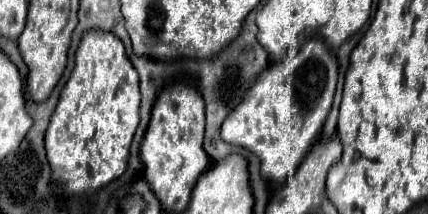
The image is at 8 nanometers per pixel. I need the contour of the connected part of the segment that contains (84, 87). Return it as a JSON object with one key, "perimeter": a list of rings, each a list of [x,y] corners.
{"perimeter":[[[87,31],[81,37],[79,49],[75,53],[75,69],[59,97],[57,109],[51,117],[45,145],[47,159],[53,169],[53,179],[57,181],[57,193],[61,197],[77,197],[95,193],[99,187],[123,175],[129,157],[129,145],[133,141],[135,129],[139,125],[139,79],[133,69],[123,43],[107,31]]]}

